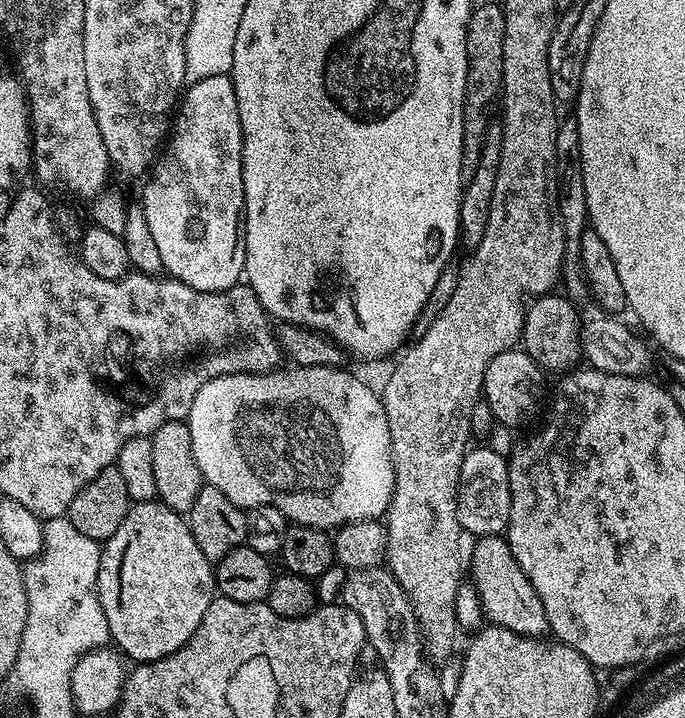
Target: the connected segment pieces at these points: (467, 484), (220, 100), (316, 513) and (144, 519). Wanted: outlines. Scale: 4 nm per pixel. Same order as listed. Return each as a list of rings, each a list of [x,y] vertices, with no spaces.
[[[487,446],[476,447],[464,453],[464,461],[460,467],[460,481],[456,487],[458,522],[465,533],[473,532],[473,537],[499,536],[508,527],[512,505],[508,462]]]
[[[231,75],[202,78],[183,89],[170,124],[170,135],[153,163],[150,175],[143,181],[142,207],[146,226],[150,226],[150,235],[158,245],[158,254],[162,254],[164,272],[171,279],[180,280],[199,292],[221,292],[231,288],[242,276],[244,179],[240,155],[243,149],[244,135]]]
[[[326,365],[287,366],[271,372],[239,372],[229,376],[219,376],[208,380],[198,390],[188,411],[186,421],[190,430],[190,442],[194,458],[200,467],[200,475],[207,483],[213,484],[230,502],[245,510],[254,506],[269,504],[287,516],[292,524],[305,524],[311,528],[335,530],[342,524],[352,524],[355,520],[375,520],[387,513],[392,503],[392,491],[396,485],[392,447],[390,446],[390,426],[386,422],[383,399],[368,384],[363,384],[352,372],[343,372],[343,367]]]
[[[146,500],[133,503],[129,507],[122,526],[118,526],[118,530],[114,530],[114,534],[108,540],[103,541],[100,553],[100,569],[96,579],[96,593],[100,599],[102,610],[106,614],[109,637],[114,641],[114,644],[116,640],[117,645],[115,644],[115,647],[125,657],[128,655],[132,662],[147,662],[150,660],[161,660],[164,656],[172,656],[190,639],[194,634],[194,630],[198,630],[198,626],[202,622],[202,614],[206,614],[206,606],[210,606],[210,602],[217,595],[216,577],[213,565],[204,557],[202,550],[198,550],[198,542],[194,542],[194,538],[188,529],[187,519],[181,513],[170,510],[166,505],[156,500]]]

